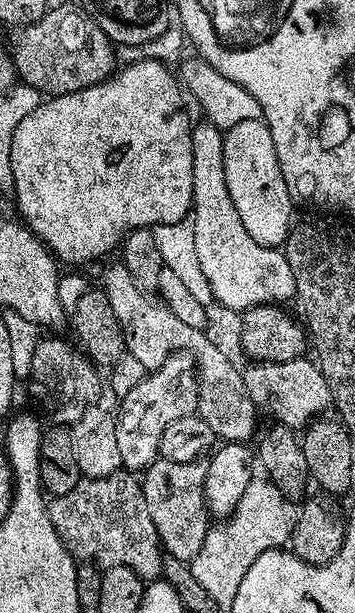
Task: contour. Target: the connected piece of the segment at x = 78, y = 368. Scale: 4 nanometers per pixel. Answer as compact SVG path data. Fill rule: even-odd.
M41 337L38 348L34 348L34 364L30 375L30 382L36 385L45 408L52 413L51 421L67 427L71 427L78 416L86 412L86 408L99 402L102 397L97 367L69 342L63 342L60 338Z

